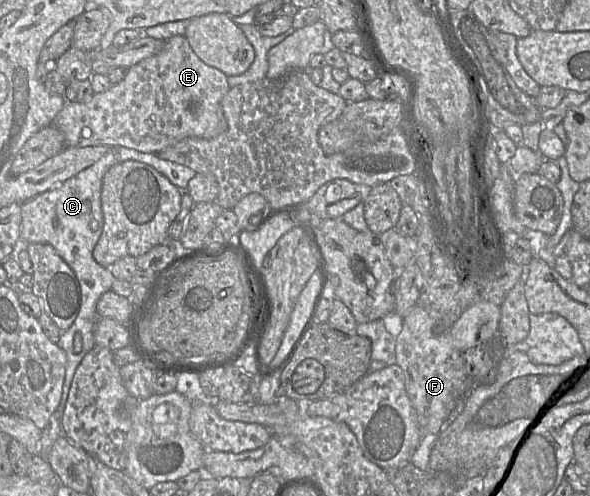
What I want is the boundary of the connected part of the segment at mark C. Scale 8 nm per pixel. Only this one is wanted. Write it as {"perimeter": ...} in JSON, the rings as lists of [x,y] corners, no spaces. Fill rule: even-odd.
{"perimeter":[[[114,147],[93,165],[82,170],[62,184],[22,204],[20,238],[27,244],[47,243],[52,245],[60,257],[73,270],[81,288],[81,304],[78,315],[70,328],[65,332],[61,332],[61,336],[57,342],[57,345],[67,356],[63,392],[57,408],[62,435],[62,416],[75,371],[84,356],[96,345],[94,328],[99,319],[96,312],[97,302],[104,293],[112,290],[112,284],[116,279],[110,268],[101,266],[93,257],[93,250],[104,226],[104,216],[101,206],[102,180],[104,174],[111,166],[127,160],[138,161],[152,166],[158,172],[165,175],[180,190],[187,190],[189,181],[196,175],[196,172],[191,168],[161,159],[156,154],[143,153],[126,147]],[[77,332],[80,332],[82,335],[82,349],[78,353],[74,352],[73,349],[74,336]]]}

